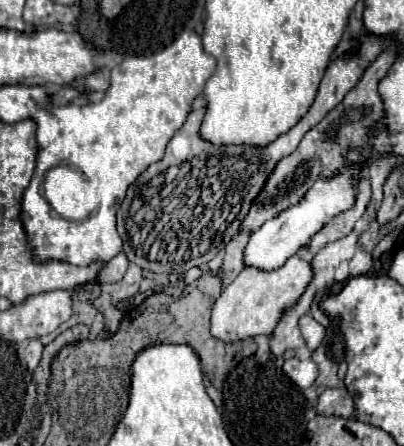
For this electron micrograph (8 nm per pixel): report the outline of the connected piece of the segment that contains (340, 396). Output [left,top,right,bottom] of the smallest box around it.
[316,389,354,419]

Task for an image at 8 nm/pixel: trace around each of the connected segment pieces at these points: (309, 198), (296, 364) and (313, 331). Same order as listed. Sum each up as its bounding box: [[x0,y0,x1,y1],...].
[[244,167,358,271],[284,357,318,389],[298,315,324,351]]

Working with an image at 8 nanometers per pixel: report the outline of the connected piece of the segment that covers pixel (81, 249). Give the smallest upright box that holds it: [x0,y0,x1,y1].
[20,174,122,265]

